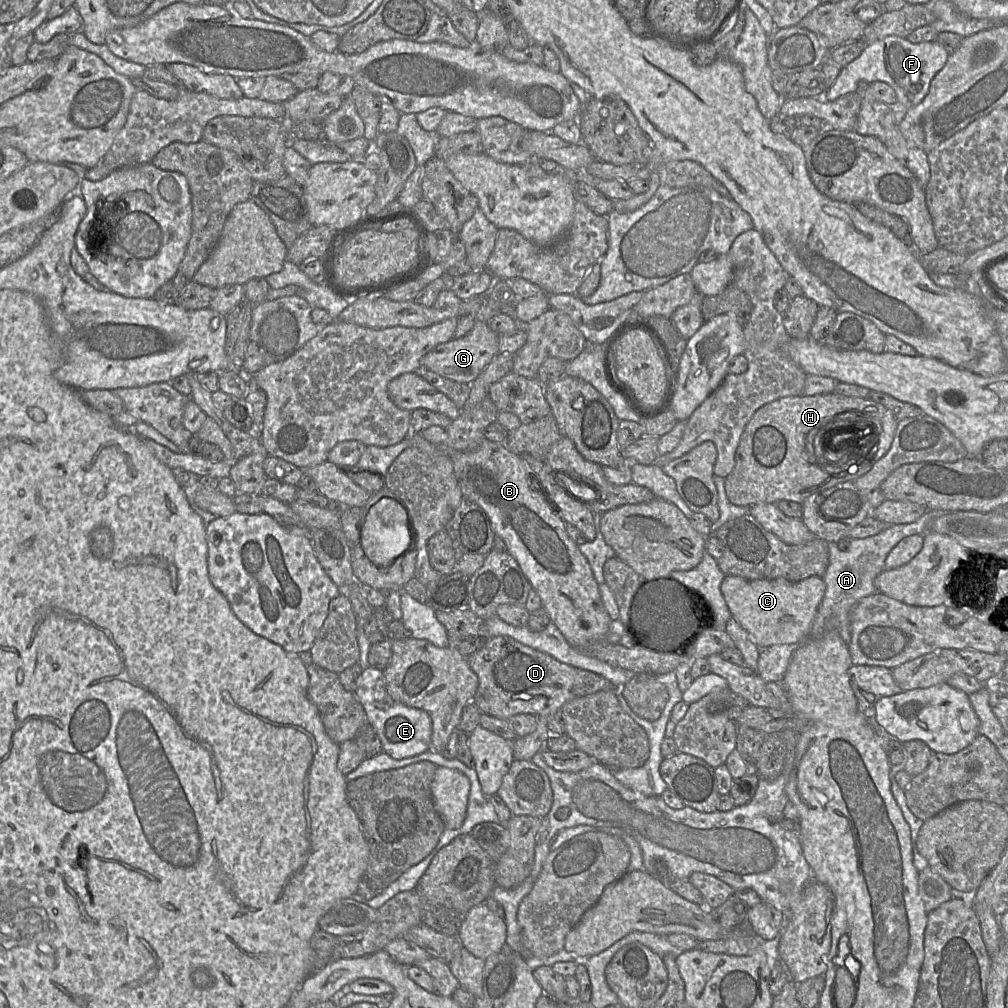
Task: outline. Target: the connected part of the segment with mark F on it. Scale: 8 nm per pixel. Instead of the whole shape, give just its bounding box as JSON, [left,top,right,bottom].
[820,36,949,112]

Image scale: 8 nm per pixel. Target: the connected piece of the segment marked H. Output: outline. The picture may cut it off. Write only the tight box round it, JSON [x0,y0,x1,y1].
[725,393,898,506]

